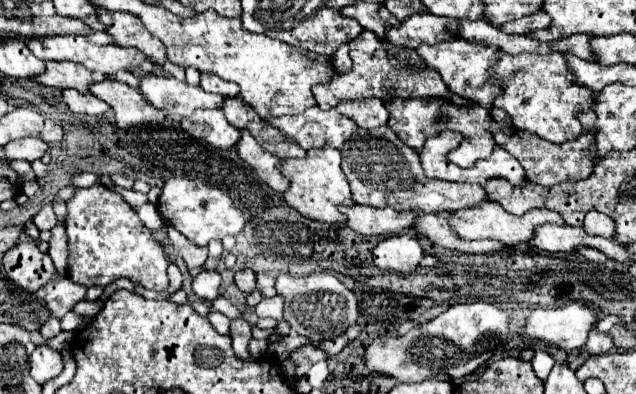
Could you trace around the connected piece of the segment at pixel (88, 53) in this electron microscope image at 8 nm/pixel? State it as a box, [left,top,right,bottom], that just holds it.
[28,36,150,76]

